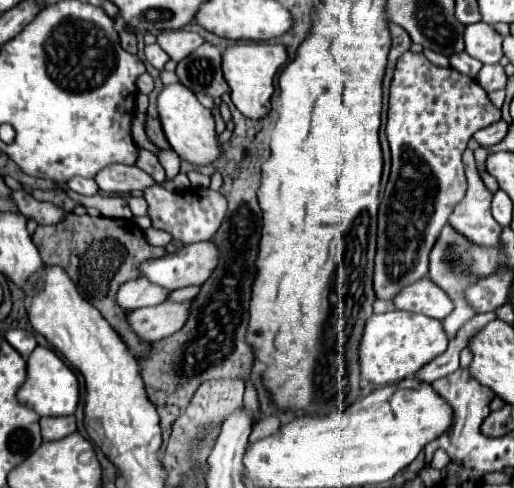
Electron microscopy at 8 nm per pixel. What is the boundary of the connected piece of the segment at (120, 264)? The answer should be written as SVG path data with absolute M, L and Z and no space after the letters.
M72 212L64 214L64 220L58 224L38 226L32 234L32 240L36 242L36 248L44 264L56 264L68 270L82 298L86 298L92 306L100 310L100 314L110 322L118 336L122 336L122 340L134 356L142 356L146 354L146 350L150 350L150 344L134 342L134 334L130 334L130 326L126 326L124 320L126 312L120 306L116 306L114 298L124 282L138 278L138 262L148 258L160 258L166 254L166 248L150 246L144 238L144 232L132 220L114 220L104 216L92 218L88 214L76 216Z

